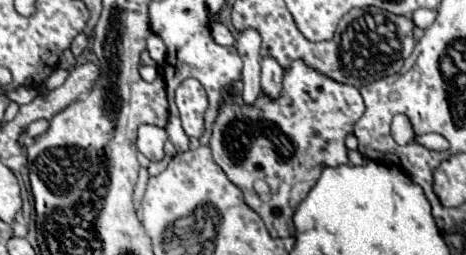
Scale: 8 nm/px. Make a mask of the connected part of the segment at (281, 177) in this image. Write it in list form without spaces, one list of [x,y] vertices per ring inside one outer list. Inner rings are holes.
[[[293,60],[291,66],[285,68],[283,92],[277,98],[271,98],[265,92],[261,92],[253,104],[245,104],[241,100],[235,100],[233,88],[227,88],[227,92],[223,92],[219,114],[213,122],[209,148],[213,152],[213,160],[225,172],[225,176],[235,186],[241,188],[247,206],[261,216],[269,234],[273,238],[295,236],[295,226],[293,226],[295,208],[299,208],[299,204],[307,198],[307,192],[311,192],[311,188],[319,180],[321,170],[325,166],[337,168],[339,164],[349,164],[345,138],[353,132],[355,120],[359,120],[363,112],[365,112],[365,104],[363,104],[363,96],[359,88],[351,84],[339,84],[337,80],[331,80],[329,76],[315,72],[315,68],[307,68],[303,60]],[[257,178],[263,178],[269,184],[271,188],[269,202],[263,202],[253,190],[253,182]]]

